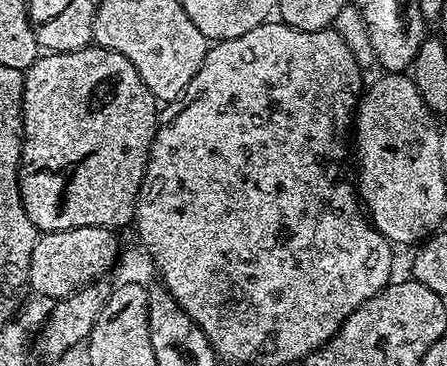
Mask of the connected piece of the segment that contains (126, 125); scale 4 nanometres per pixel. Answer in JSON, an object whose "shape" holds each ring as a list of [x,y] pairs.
{"shape":[[[90,44],[77,51],[59,51],[57,53],[42,53],[23,71],[21,80],[21,158],[17,171],[17,188],[21,193],[21,203],[27,214],[27,220],[38,232],[51,230],[70,230],[71,228],[87,228],[88,226],[130,225],[133,222],[133,206],[137,202],[137,188],[141,182],[144,162],[147,157],[150,142],[153,141],[155,123],[159,117],[158,111],[153,111],[155,99],[145,87],[143,80],[129,60],[119,56],[119,52],[104,50],[102,46]]]}

